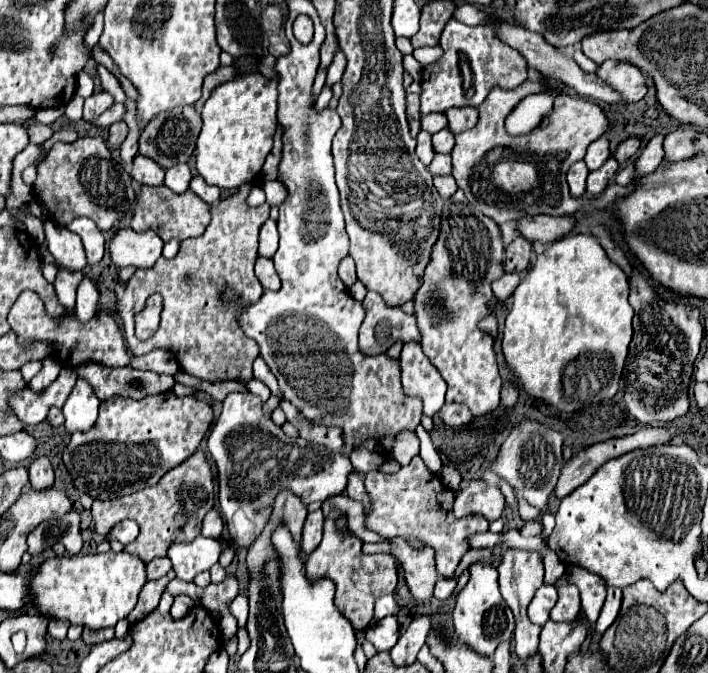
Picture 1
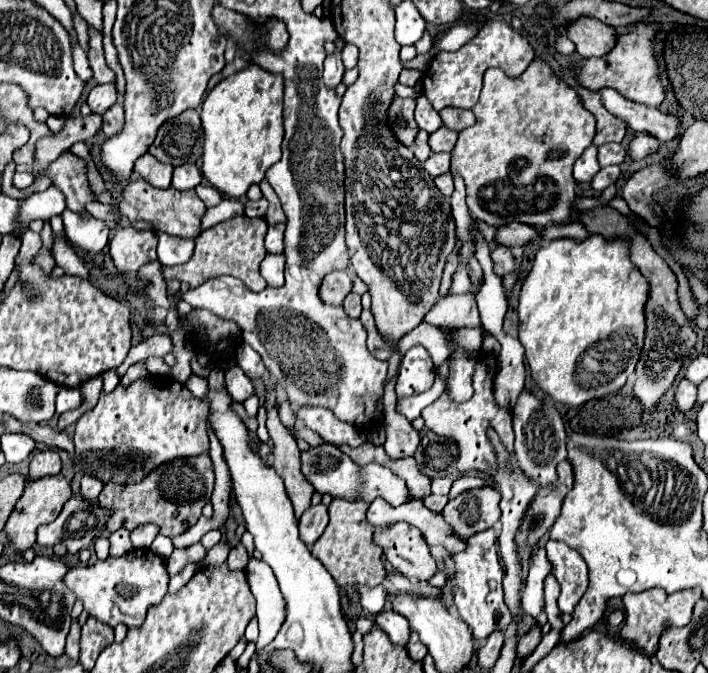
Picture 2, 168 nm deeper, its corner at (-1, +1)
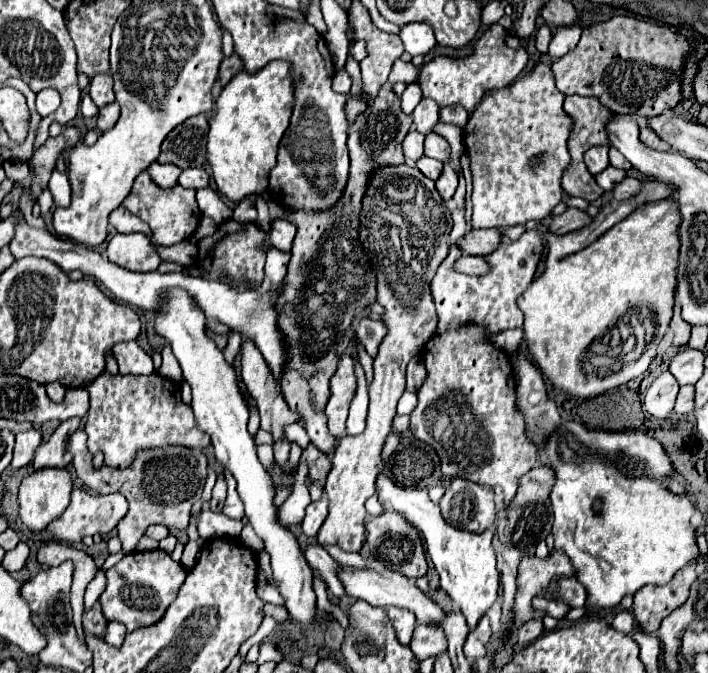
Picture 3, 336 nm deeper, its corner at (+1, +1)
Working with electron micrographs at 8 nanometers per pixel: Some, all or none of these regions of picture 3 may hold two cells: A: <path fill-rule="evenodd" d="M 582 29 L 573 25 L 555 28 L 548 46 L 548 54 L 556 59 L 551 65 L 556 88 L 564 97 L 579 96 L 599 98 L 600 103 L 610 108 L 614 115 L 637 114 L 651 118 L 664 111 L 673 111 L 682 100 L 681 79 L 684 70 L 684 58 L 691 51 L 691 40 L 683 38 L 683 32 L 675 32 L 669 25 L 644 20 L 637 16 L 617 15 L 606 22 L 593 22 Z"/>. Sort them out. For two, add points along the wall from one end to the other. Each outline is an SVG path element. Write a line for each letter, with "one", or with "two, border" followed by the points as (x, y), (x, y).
A: two, border (582, 29), (576, 45), (556, 59)

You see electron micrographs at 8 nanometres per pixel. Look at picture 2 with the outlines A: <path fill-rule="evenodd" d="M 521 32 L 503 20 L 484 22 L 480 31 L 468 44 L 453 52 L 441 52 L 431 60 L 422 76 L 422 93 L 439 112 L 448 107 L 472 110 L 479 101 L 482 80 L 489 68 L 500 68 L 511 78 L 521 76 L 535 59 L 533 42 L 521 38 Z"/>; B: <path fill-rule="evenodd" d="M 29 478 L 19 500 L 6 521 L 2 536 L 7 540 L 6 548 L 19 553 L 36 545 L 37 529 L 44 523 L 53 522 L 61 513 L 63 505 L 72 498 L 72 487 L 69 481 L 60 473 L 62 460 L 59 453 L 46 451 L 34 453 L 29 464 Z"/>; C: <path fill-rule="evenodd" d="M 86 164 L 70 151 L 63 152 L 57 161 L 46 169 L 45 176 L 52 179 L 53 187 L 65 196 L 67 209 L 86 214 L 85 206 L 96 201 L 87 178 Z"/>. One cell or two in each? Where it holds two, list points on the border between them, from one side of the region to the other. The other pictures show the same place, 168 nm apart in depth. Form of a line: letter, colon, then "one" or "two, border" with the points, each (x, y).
A: one
B: two, border (59, 473), (44, 476), (30, 480)
C: one

